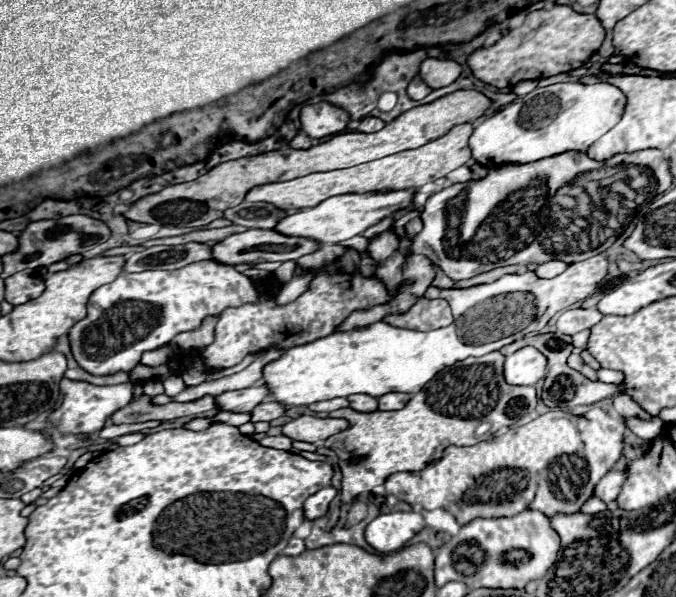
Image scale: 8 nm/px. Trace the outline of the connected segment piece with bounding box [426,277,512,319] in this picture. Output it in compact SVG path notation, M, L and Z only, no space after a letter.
M500 277L498 281L494 281L490 285L478 285L478 287L470 287L470 289L428 287L426 297L430 297L430 299L446 299L450 303L450 307L452 307L454 319L458 319L460 315L464 315L464 311L468 307L472 307L475 303L480 303L480 299L492 298L502 295L502 293L510 293L510 291L512 291L512 279Z

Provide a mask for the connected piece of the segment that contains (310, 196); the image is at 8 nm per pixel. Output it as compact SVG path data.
M470 123L456 125L450 129L444 137L434 139L418 149L402 151L396 155L388 155L370 163L362 163L356 167L348 169L338 169L338 171L326 171L326 173L310 173L306 177L298 177L292 181L284 183L268 183L254 187L248 195L246 201L266 201L276 205L278 209L292 211L292 209L308 209L316 207L328 197L334 195L344 195L344 193L366 193L366 191L390 191L390 189L418 189L430 181L436 181L440 177L446 177L450 171L466 165L472 159L468 139L472 135L474 127Z

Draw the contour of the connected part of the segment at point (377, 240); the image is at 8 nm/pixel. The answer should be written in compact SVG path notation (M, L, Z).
M384 231L378 237L374 237L370 241L368 251L370 251L370 257L374 261L378 261L378 263L386 261L388 255L392 255L396 251L396 237L394 237L394 233L392 231Z

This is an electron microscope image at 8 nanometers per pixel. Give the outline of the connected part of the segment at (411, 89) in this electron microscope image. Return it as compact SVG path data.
M414 77L412 83L408 85L408 95L410 95L410 99L418 99L418 101L420 101L420 99L424 99L430 91L432 91L432 89L430 89L420 77Z

